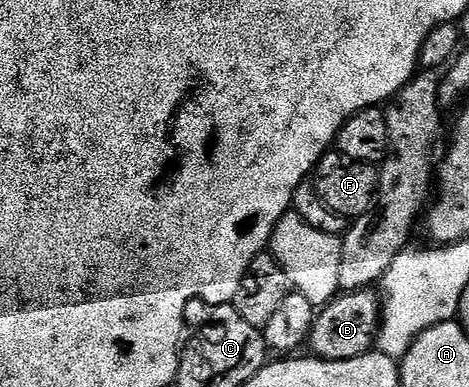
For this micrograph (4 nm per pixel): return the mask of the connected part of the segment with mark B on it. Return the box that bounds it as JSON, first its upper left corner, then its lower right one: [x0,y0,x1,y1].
[308,288,382,360]

